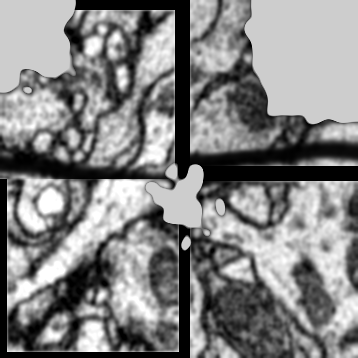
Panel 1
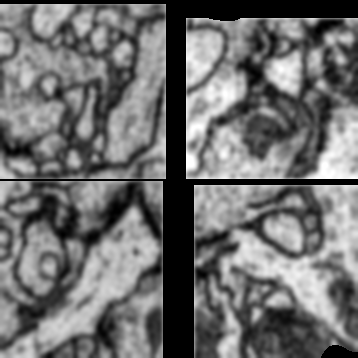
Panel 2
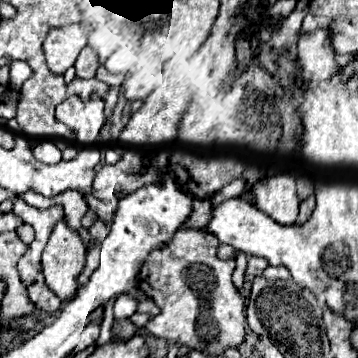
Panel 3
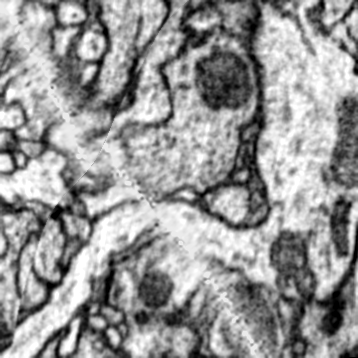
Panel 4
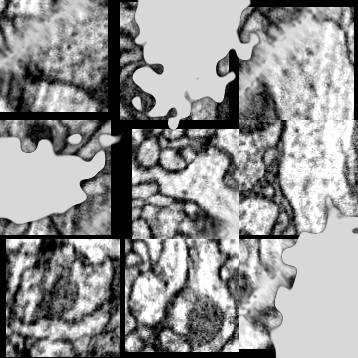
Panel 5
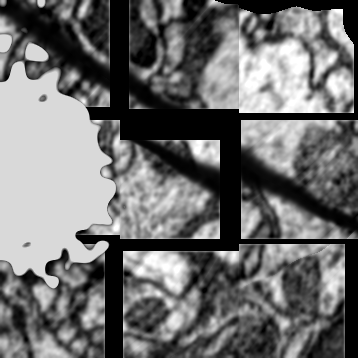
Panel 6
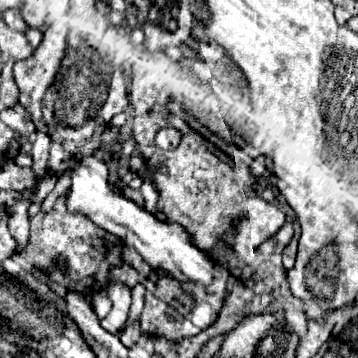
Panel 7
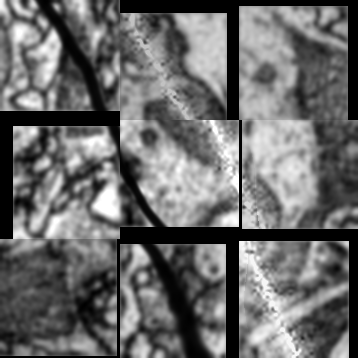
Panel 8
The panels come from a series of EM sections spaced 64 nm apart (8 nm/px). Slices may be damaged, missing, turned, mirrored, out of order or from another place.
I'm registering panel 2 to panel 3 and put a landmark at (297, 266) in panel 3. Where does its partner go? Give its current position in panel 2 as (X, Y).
(300, 292)

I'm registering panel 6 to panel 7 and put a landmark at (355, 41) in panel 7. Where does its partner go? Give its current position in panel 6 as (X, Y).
(325, 99)

